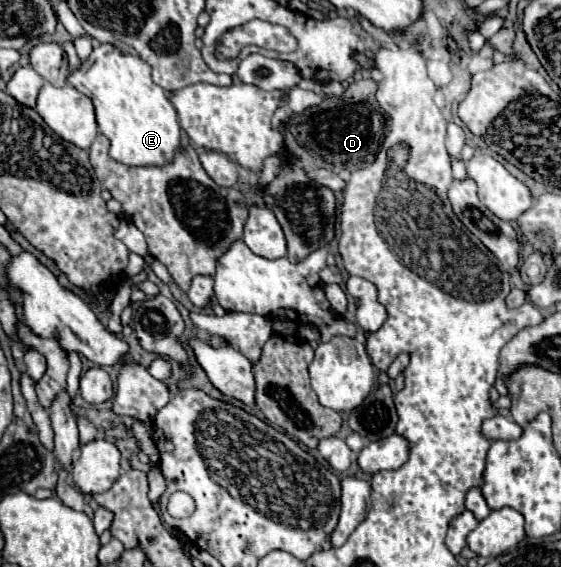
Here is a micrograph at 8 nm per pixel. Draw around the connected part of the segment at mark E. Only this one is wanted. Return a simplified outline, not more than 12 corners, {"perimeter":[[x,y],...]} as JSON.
{"perimeter":[[97,44],[67,82],[95,104],[109,156],[167,164],[177,112],[151,66]]}

